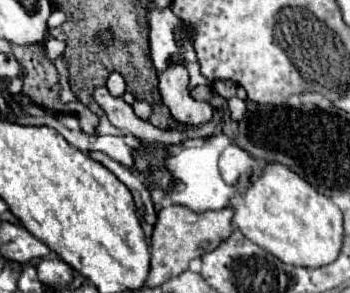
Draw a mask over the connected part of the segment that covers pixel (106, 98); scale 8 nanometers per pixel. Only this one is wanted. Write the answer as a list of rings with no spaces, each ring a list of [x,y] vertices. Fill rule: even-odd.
[[[96,88],[94,90],[94,100],[98,102],[98,106],[106,112],[108,120],[112,126],[116,126],[122,132],[128,132],[132,136],[138,136],[142,140],[150,140],[150,142],[162,142],[166,146],[170,144],[180,144],[186,142],[190,138],[206,138],[212,136],[216,126],[222,122],[222,112],[214,110],[214,116],[210,122],[202,124],[202,126],[194,126],[194,128],[186,128],[186,130],[160,130],[156,126],[152,126],[150,122],[144,122],[142,118],[138,118],[132,110],[132,106],[128,106],[122,98],[114,98],[108,88]]]

